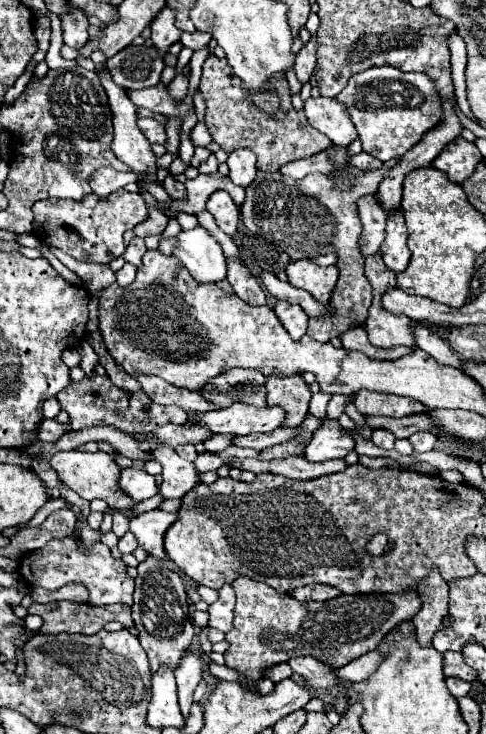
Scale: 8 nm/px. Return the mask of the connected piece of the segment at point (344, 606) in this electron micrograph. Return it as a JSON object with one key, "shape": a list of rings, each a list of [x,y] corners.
{"shape":[[[239,577],[233,589],[237,593],[237,605],[233,629],[225,635],[229,641],[225,665],[241,673],[245,679],[239,685],[253,693],[257,693],[257,681],[263,679],[269,667],[287,663],[291,657],[311,655],[335,669],[345,667],[353,659],[373,651],[395,625],[413,619],[421,609],[421,599],[409,589],[403,593],[339,595],[325,603],[295,601],[289,593],[279,593],[249,577]]]}

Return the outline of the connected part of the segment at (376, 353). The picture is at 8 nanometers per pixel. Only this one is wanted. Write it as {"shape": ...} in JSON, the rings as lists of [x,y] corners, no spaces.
{"shape":[[[355,327],[349,333],[343,333],[341,335],[341,341],[343,341],[343,347],[345,349],[349,349],[349,351],[361,351],[361,353],[365,353],[371,359],[399,359],[403,355],[413,353],[413,349],[407,349],[407,347],[379,349],[379,347],[371,345],[365,327]]]}

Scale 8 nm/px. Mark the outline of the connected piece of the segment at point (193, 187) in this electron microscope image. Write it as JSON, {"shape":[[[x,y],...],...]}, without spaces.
{"shape":[[[221,173],[199,175],[199,177],[195,177],[195,179],[185,181],[185,187],[187,187],[187,197],[185,197],[185,201],[171,199],[169,205],[159,203],[159,209],[161,209],[169,219],[175,219],[179,213],[197,215],[199,211],[205,209],[205,203],[207,203],[207,199],[209,199],[209,195],[211,195],[213,191],[217,191],[217,189],[227,191],[227,193],[237,201],[239,207],[241,207],[243,201],[245,201],[245,189],[239,187],[239,185],[233,185],[233,181],[231,181],[229,177],[223,177]]]}

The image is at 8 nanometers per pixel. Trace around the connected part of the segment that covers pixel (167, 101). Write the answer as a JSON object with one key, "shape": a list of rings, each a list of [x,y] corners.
{"shape":[[[161,83],[155,85],[155,87],[147,87],[147,89],[139,89],[139,91],[129,91],[129,97],[131,101],[137,105],[137,107],[145,107],[153,113],[159,113],[159,115],[165,115],[165,117],[181,117],[185,119],[189,107],[193,105],[193,101],[189,97],[185,97],[183,103],[175,103],[173,97],[169,95],[167,87],[163,87]]]}

